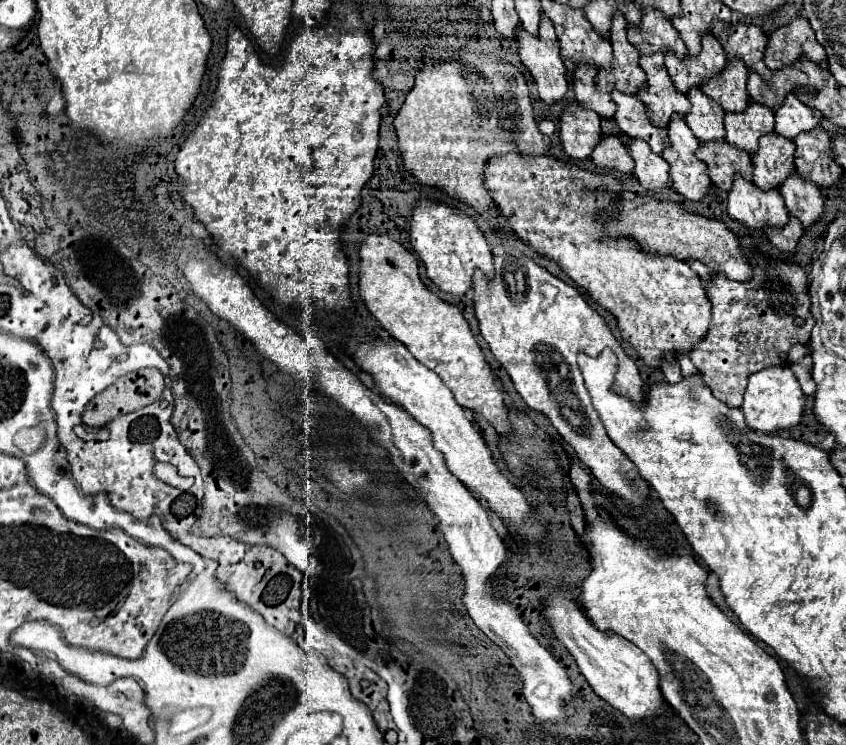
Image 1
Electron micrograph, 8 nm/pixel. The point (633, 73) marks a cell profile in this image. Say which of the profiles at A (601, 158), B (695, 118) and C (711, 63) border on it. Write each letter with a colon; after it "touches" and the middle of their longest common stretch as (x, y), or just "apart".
A: apart
B: apart
C: apart

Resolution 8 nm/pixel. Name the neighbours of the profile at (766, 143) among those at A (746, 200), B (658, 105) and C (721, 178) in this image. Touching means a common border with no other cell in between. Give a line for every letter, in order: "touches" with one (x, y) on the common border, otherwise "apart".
A: touches (763, 188)
B: apart
C: touches (752, 167)

